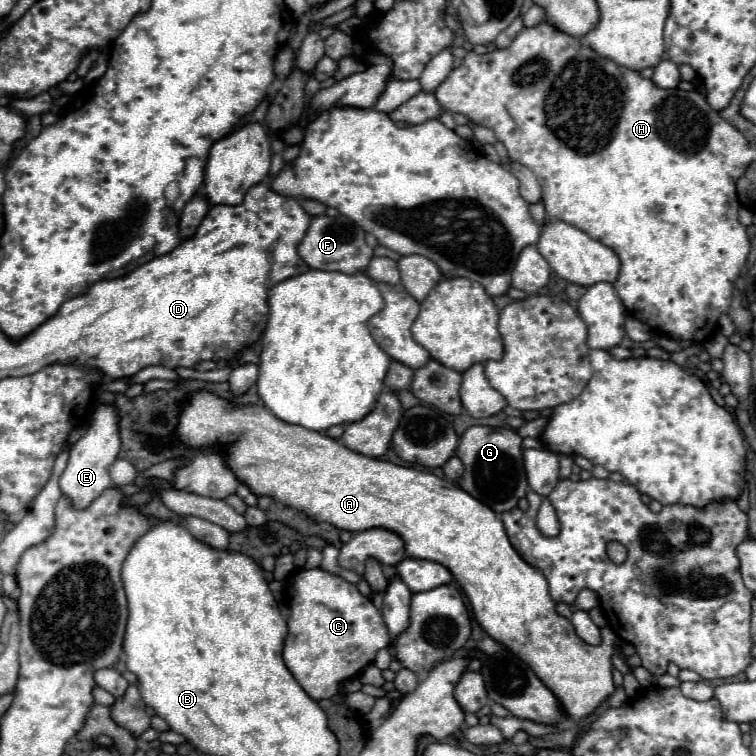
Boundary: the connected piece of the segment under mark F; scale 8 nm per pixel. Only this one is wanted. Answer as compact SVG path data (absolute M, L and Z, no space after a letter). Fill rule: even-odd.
M324 214L310 220L310 228L298 246L298 254L310 268L356 274L368 266L372 258L372 248L364 242L364 230L360 226L356 226L348 218L330 218Z

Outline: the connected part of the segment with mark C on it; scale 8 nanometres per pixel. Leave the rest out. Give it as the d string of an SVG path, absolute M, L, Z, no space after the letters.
M322 568L300 570L290 582L290 618L284 642L284 664L314 700L334 698L344 680L358 676L374 662L378 650L388 648L390 636L370 598L362 596L356 584Z

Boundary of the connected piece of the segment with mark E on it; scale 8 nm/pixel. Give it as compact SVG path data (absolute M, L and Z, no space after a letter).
M98 404L94 410L94 416L90 420L88 432L72 446L68 466L60 476L60 488L72 500L72 506L88 508L92 504L92 500L96 500L106 488L112 486L108 470L114 464L114 460L118 458L118 452L122 446L118 424L120 424L118 408L114 404Z

